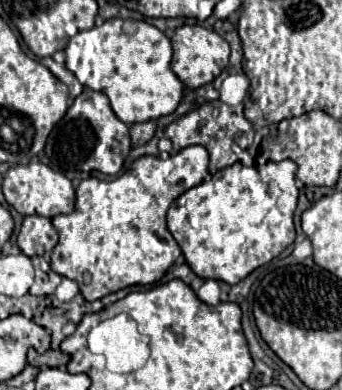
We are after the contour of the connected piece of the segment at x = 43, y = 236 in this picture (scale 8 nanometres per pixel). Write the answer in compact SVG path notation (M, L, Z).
M25 216L17 244L25 256L43 256L57 244L57 230L45 216Z

